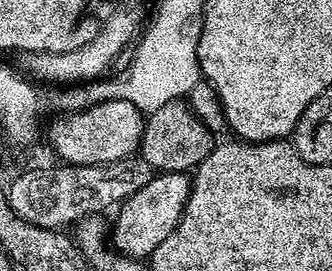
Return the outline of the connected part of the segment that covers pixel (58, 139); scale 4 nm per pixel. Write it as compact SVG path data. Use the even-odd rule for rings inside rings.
M106 100L85 110L65 113L48 130L48 142L59 161L73 166L110 164L114 160L133 157L140 149L145 111L130 100Z

